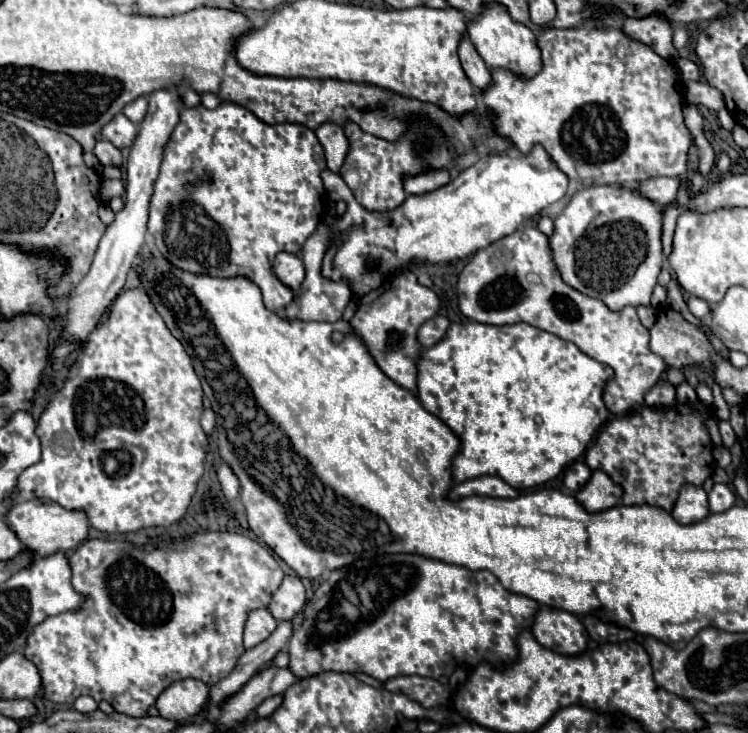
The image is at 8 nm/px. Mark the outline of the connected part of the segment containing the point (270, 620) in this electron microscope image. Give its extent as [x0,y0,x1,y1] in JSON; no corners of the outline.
[244,609,276,649]

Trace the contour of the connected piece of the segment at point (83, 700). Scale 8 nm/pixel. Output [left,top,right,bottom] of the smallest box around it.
[74,695,98,713]

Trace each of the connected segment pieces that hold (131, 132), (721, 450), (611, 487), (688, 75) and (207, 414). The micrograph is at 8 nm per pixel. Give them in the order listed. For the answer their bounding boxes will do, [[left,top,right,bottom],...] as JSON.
[[102,113,138,149],[714,446,732,468],[574,471,620,513],[676,59,700,81],[200,409,216,434]]

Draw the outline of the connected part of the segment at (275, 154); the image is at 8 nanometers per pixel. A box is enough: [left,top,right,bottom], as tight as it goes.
[148,103,326,311]

